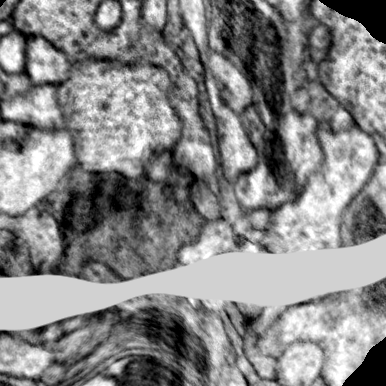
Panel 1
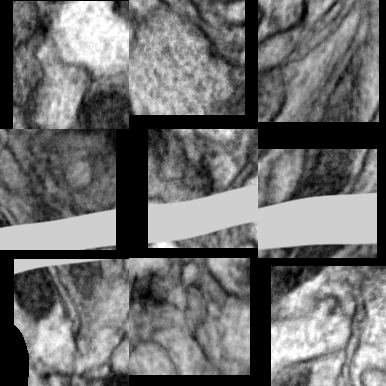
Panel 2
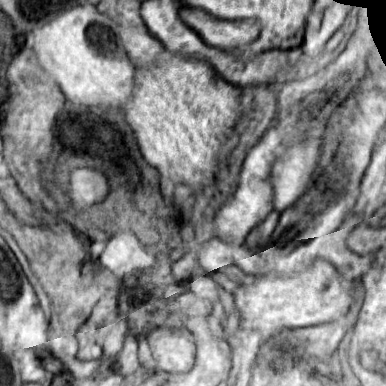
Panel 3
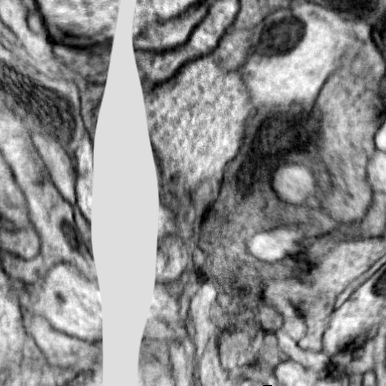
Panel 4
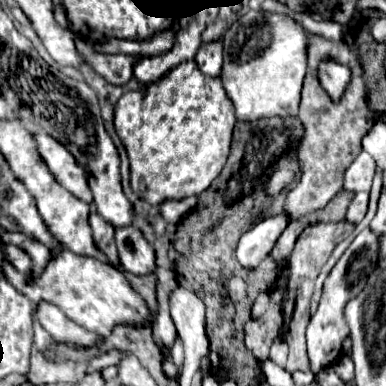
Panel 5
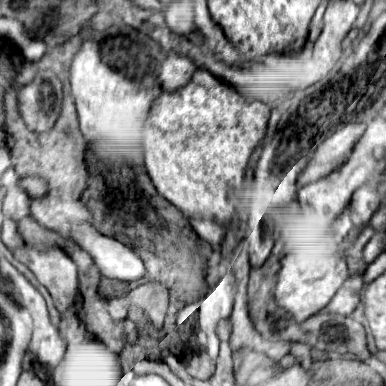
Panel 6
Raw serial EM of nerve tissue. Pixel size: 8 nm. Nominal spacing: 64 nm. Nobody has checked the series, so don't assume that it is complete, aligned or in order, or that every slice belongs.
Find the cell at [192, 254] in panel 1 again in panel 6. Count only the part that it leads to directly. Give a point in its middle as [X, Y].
[117, 262]

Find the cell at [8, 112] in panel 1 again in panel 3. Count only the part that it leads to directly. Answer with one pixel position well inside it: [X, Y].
[143, 47]

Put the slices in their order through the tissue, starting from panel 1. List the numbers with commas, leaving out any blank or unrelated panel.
1, 2, 3, 4, 5, 6

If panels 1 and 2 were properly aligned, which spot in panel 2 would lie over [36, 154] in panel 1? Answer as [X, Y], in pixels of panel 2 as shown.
[121, 25]

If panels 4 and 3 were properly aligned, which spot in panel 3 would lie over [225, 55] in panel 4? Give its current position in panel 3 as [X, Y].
[157, 59]

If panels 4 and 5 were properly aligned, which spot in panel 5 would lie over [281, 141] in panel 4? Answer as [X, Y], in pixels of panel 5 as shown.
[273, 148]

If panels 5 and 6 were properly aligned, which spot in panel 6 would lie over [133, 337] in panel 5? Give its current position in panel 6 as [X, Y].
[270, 330]

